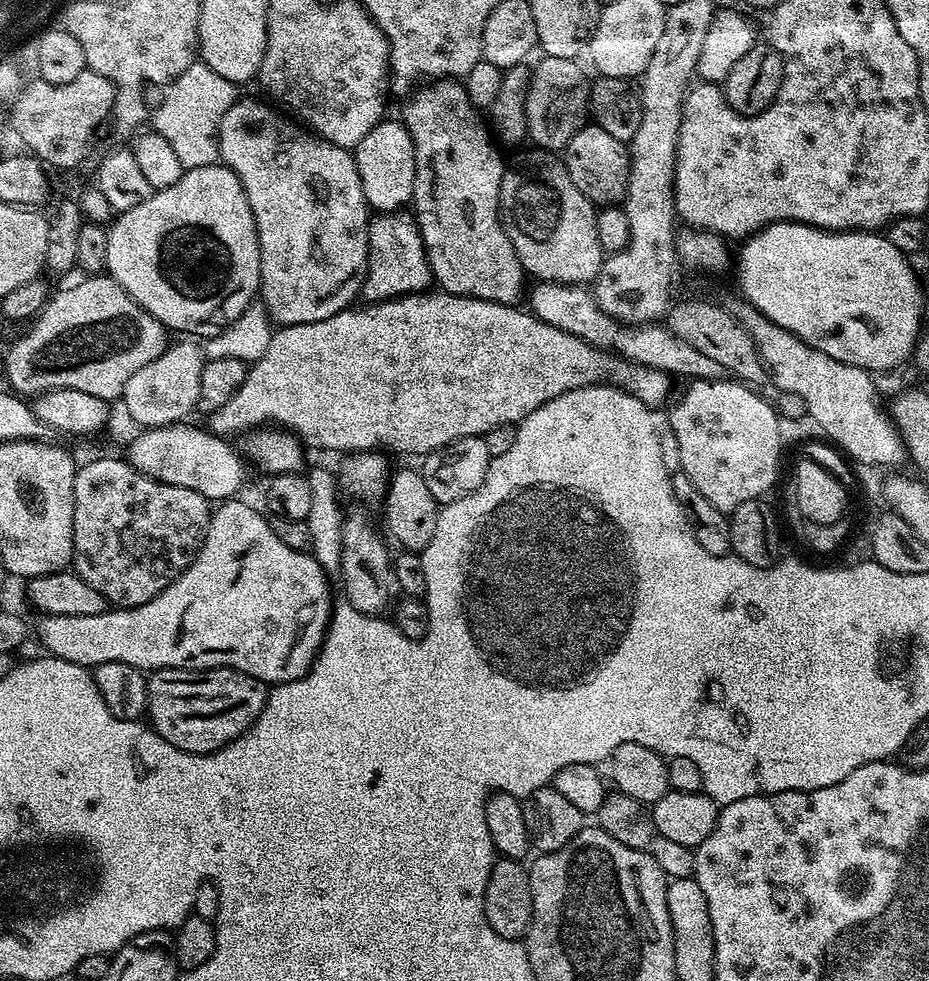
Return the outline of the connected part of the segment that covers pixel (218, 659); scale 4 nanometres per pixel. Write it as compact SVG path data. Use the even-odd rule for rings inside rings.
M233 498L223 501L213 511L208 529L204 535L202 546L196 552L196 557L190 562L188 569L178 577L172 580L166 590L162 590L150 602L142 602L133 608L117 607L115 610L109 610L102 614L51 614L41 615L40 625L35 625L34 632L40 635L40 640L45 644L47 651L53 656L62 658L66 662L74 662L85 666L95 666L102 662L126 662L130 666L141 670L155 670L157 668L233 668L242 674L250 674L258 678L266 686L275 686L285 684L291 680L297 680L308 674L308 669L316 661L316 655L320 649L320 644L324 640L324 632L328 629L328 619L332 617L334 599L332 592L328 589L329 573L324 571L321 564L316 561L315 555L311 551L299 552L290 550L286 542L281 542L278 534L270 530L268 525L268 516L263 511L259 512L256 508L251 508L248 504L243 504L240 498Z

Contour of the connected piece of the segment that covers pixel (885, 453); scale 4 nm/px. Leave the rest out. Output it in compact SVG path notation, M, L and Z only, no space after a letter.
M744 302L741 305L738 311L740 325L756 343L771 383L776 383L779 391L799 394L806 401L808 420L824 428L829 437L824 436L837 449L847 453L856 464L873 464L876 468L892 468L906 460L904 439L897 432L885 405L884 408L880 405L880 396L872 381L875 380L873 373L838 362L838 358L830 358L830 354L822 354L822 350L814 350L814 346L767 320L751 304Z

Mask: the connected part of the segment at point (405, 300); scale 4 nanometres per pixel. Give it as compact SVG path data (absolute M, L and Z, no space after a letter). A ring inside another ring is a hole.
M443 290L435 291L411 292L408 296L395 296L393 300L368 302L363 305L365 308L349 306L330 318L277 327L269 340L266 352L249 367L246 382L242 382L242 386L238 386L234 398L230 398L230 402L225 402L223 406L218 406L218 410L207 413L206 427L208 431L216 436L233 438L232 436L238 435L237 437L239 437L255 426L273 422L291 432L309 449L311 449L310 447L325 448L328 452L344 452L343 454L383 450L385 453L405 452L408 456L423 458L429 452L444 448L455 440L461 440L467 436L483 437L498 426L507 424L515 426L521 420L525 420L534 410L538 410L538 406L542 406L570 390L578 390L591 384L614 384L634 398L638 398L638 402L642 402L651 410L658 409L659 404L666 403L665 405L667 405L669 403L668 391L671 390L673 381L668 373L662 370L635 364L633 360L624 360L616 353L606 352L603 348L591 348L585 340L574 334L566 334L566 330L558 330L558 326L550 326L546 322L542 322L537 316L532 315L531 311L525 310L523 307L520 309L520 306L479 300L473 296L455 296Z

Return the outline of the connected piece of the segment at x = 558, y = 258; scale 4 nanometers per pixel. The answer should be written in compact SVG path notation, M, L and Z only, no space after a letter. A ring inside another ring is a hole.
M528 156L513 168L512 165L505 167L500 187L500 221L506 230L506 238L510 238L510 246L514 246L514 254L518 254L518 262L522 262L525 273L529 277L536 276L532 278L537 281L581 286L595 281L606 259L602 242L598 242L597 211L597 205L574 186L559 159L539 160L536 156Z

